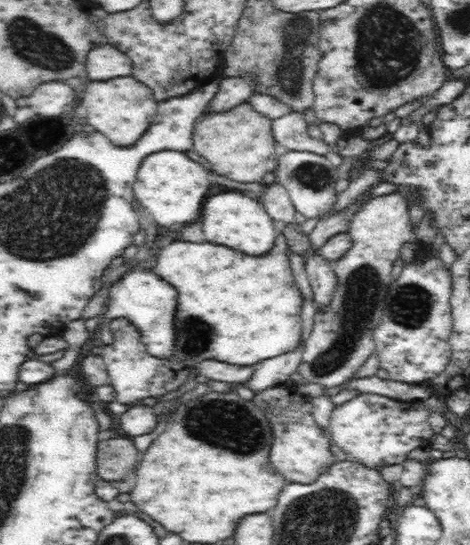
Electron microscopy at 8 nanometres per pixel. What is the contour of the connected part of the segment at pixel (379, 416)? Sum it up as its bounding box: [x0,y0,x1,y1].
[328,393,434,470]

